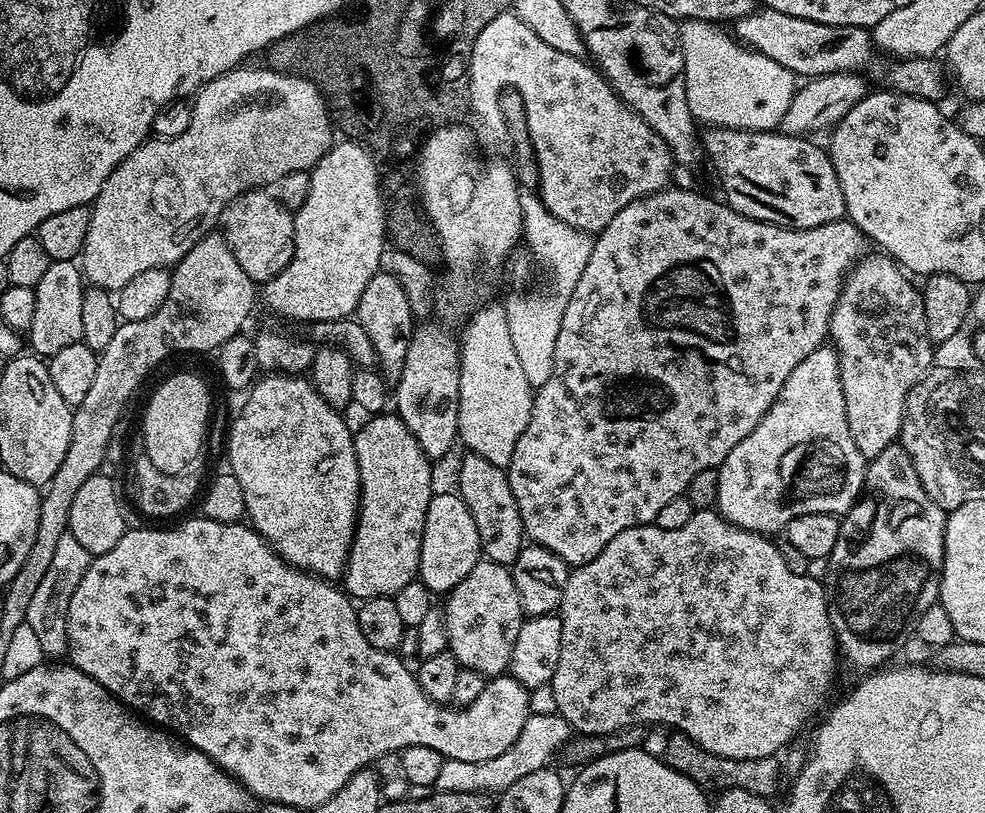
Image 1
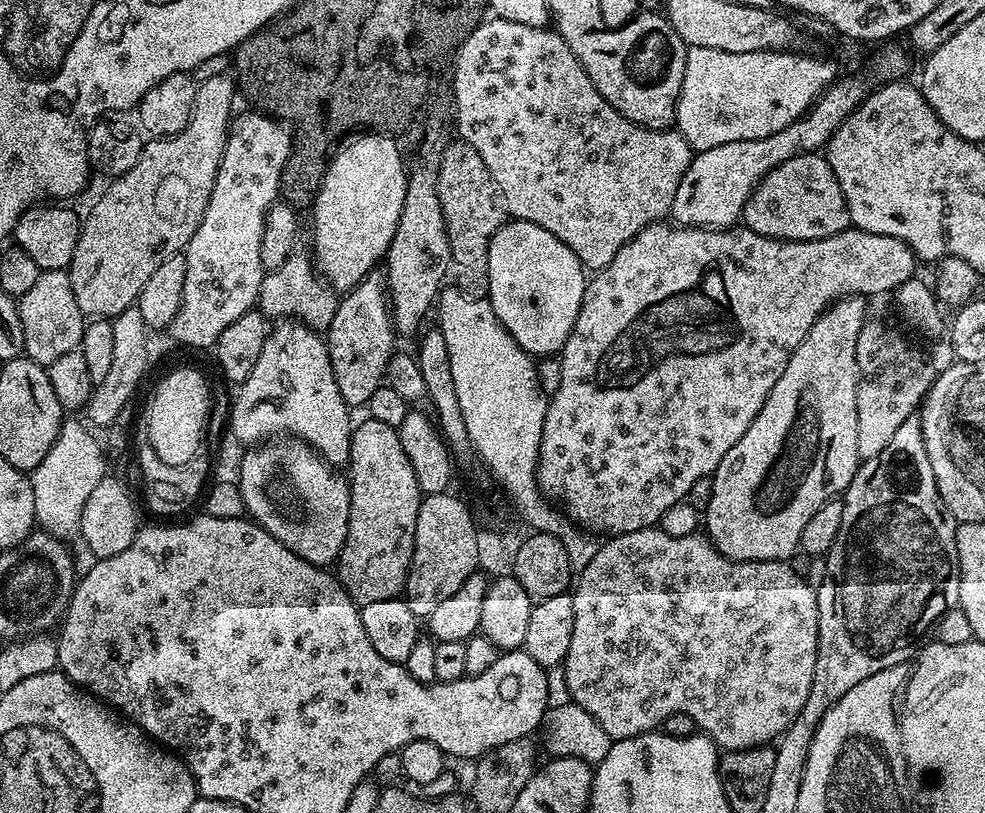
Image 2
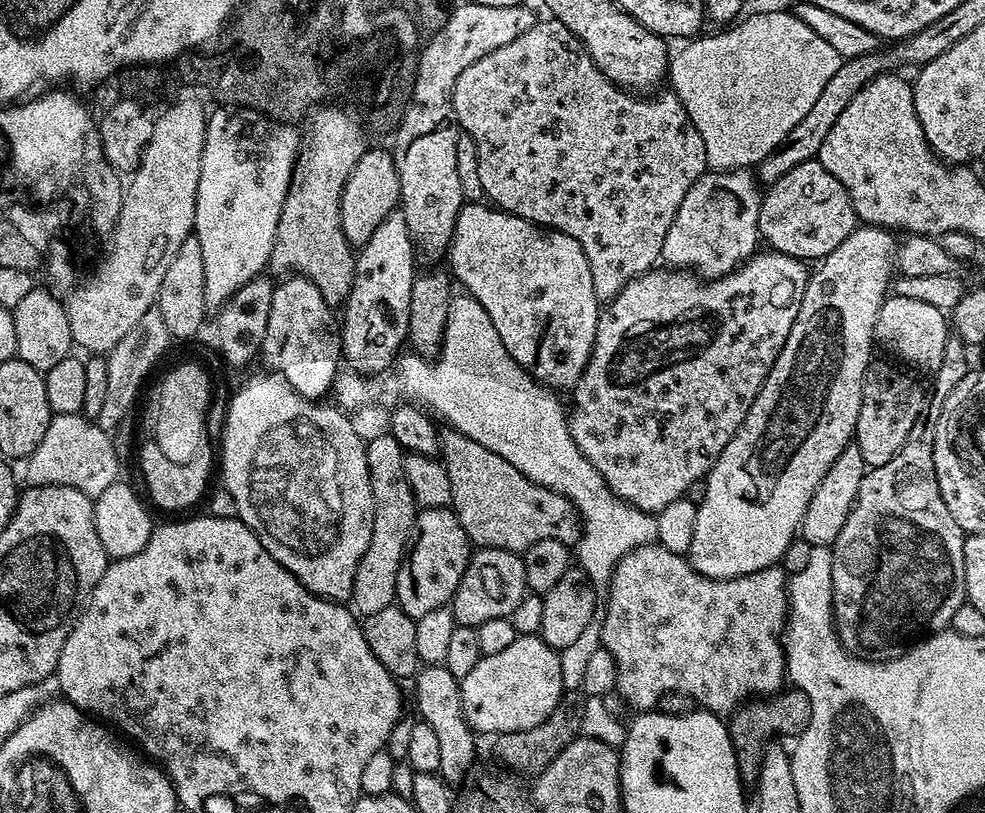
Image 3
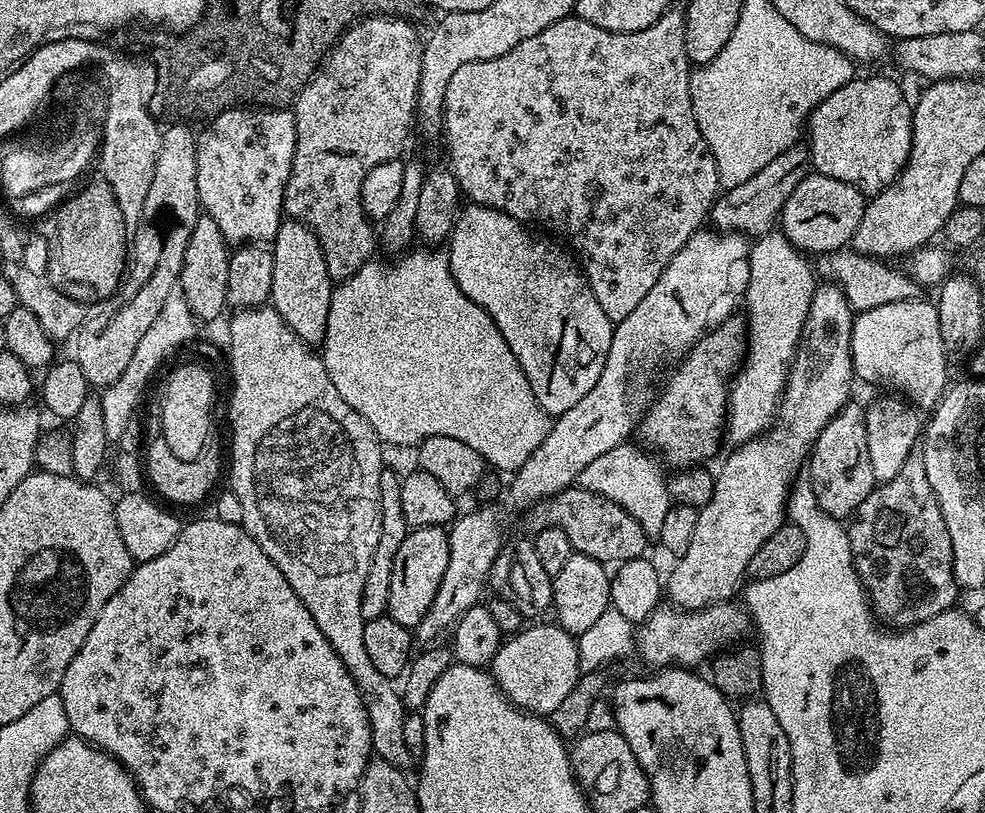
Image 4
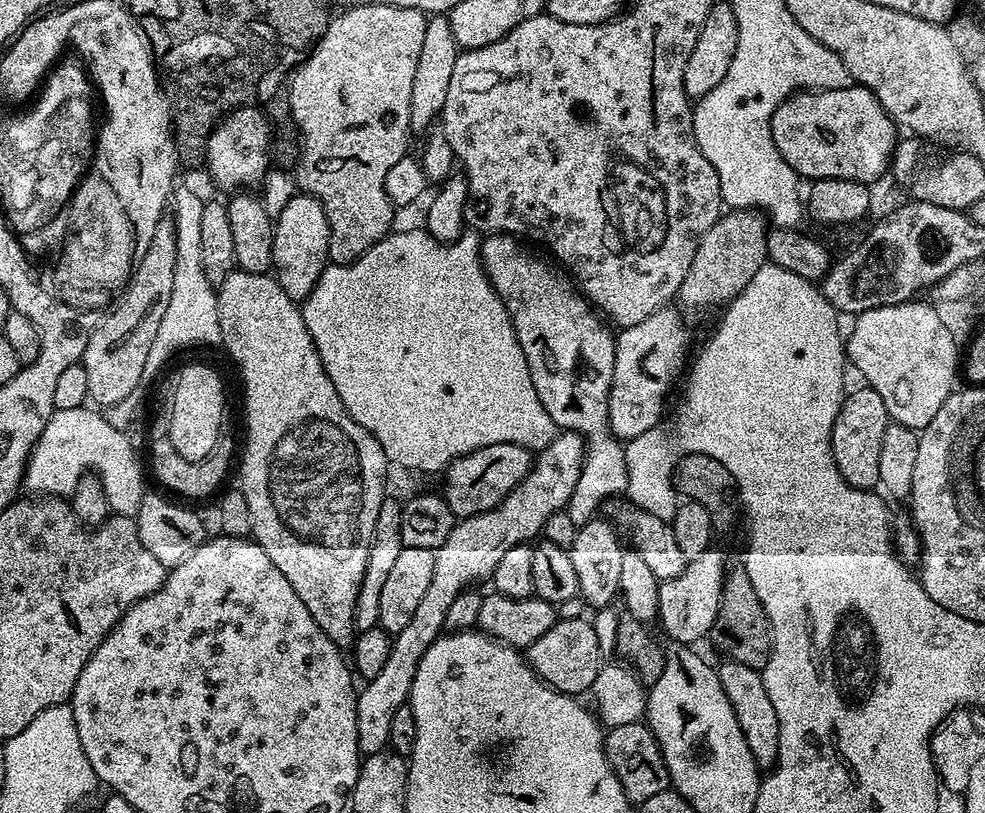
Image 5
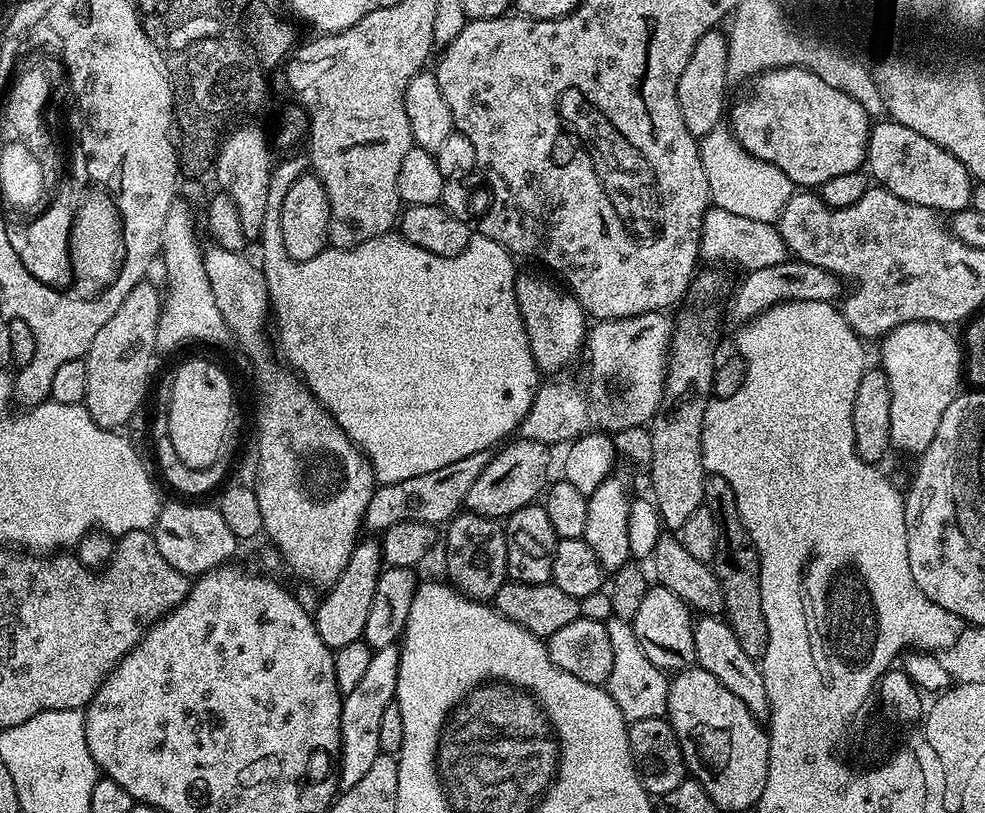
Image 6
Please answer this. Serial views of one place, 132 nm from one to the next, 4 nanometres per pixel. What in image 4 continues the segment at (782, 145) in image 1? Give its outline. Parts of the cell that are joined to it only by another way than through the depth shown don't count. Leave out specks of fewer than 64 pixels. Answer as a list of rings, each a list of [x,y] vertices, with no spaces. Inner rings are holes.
[[[809,174],[798,182],[798,186],[794,186],[794,194],[786,198],[778,224],[787,240],[801,253],[838,252],[858,230],[865,203],[865,193],[859,192],[854,186],[838,182],[838,178]]]

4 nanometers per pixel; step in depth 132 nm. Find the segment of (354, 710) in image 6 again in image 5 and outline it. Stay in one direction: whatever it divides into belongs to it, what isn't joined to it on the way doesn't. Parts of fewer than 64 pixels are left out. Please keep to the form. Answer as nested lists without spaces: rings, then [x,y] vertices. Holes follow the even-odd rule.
[[[561,431],[556,435],[560,436],[554,437],[549,444],[547,441],[535,453],[526,478],[522,478],[518,487],[498,507],[477,516],[457,519],[446,542],[435,549],[434,578],[426,594],[422,594],[422,603],[418,610],[414,610],[407,626],[394,637],[386,666],[382,666],[378,675],[363,685],[365,688],[359,689],[356,697],[358,746],[364,756],[372,756],[389,747],[394,710],[407,704],[418,662],[425,650],[445,631],[446,610],[450,610],[454,598],[475,585],[472,584],[475,580],[487,581],[510,546],[535,541],[543,533],[546,518],[555,512],[565,511],[583,468],[586,443],[583,436],[576,432]]]

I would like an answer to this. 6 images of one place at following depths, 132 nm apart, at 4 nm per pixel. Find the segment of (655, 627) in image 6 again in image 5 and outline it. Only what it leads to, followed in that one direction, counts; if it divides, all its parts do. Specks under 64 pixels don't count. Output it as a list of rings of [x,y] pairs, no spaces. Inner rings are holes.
[[[712,546],[698,558],[690,560],[678,578],[661,583],[656,614],[669,641],[692,646],[697,643],[695,640],[702,639],[711,628],[713,631],[717,627],[725,571],[723,554]]]

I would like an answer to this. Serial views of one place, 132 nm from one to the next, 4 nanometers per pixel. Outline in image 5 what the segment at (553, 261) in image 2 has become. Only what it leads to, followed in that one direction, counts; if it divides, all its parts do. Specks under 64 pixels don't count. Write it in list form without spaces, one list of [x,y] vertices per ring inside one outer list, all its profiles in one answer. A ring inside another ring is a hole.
[[[507,233],[487,235],[481,241],[481,260],[488,280],[507,306],[515,336],[526,357],[527,369],[530,370],[530,378],[545,417],[550,418],[558,426],[557,429],[576,432],[585,440],[583,468],[574,494],[565,508],[570,515],[570,522],[576,528],[581,528],[597,515],[600,502],[605,503],[608,499],[623,495],[629,484],[623,443],[617,440],[608,425],[609,390],[612,388],[613,362],[616,357],[615,337],[611,329],[609,332],[602,324],[603,319],[561,267],[532,254],[520,244],[523,243]]]

